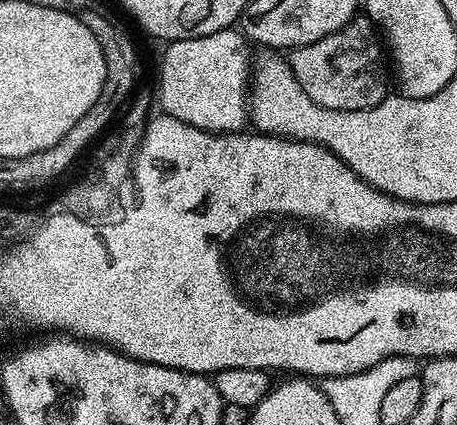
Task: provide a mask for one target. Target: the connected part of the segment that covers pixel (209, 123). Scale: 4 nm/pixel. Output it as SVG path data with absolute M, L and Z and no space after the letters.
M238 29L169 42L165 49L159 62L157 90L157 106L162 113L213 134L239 132L248 125L252 47Z

